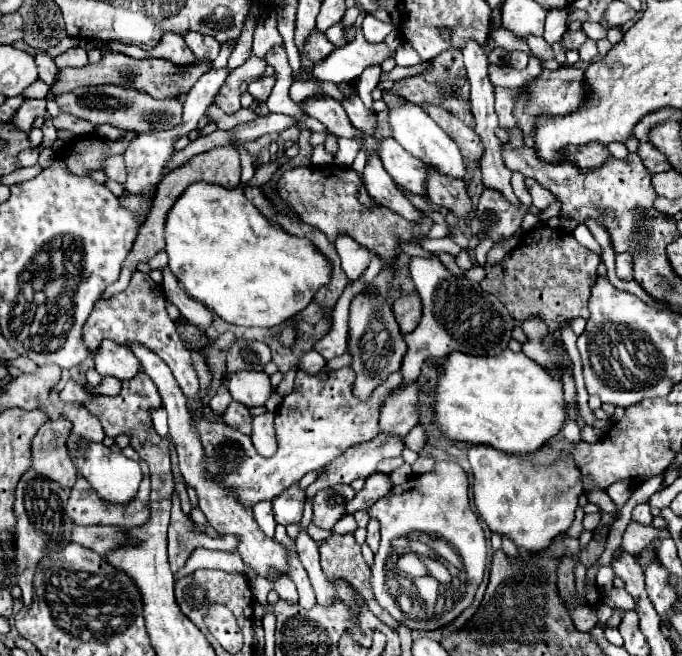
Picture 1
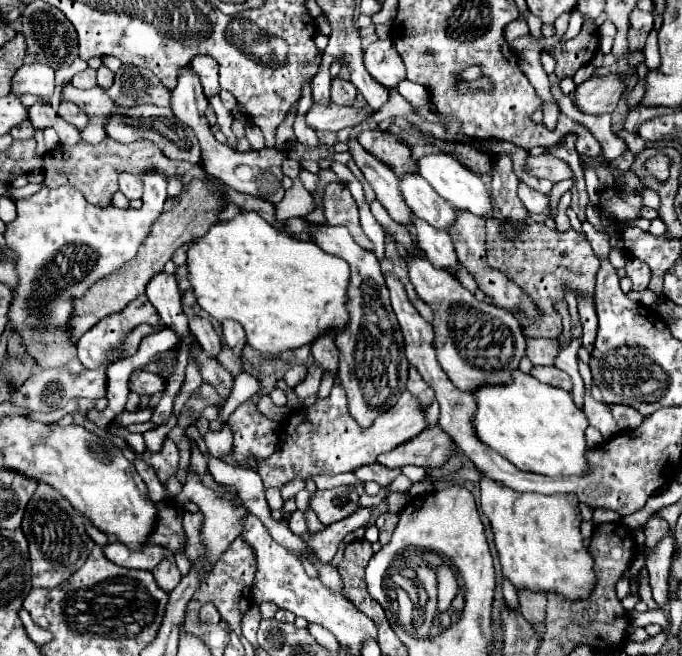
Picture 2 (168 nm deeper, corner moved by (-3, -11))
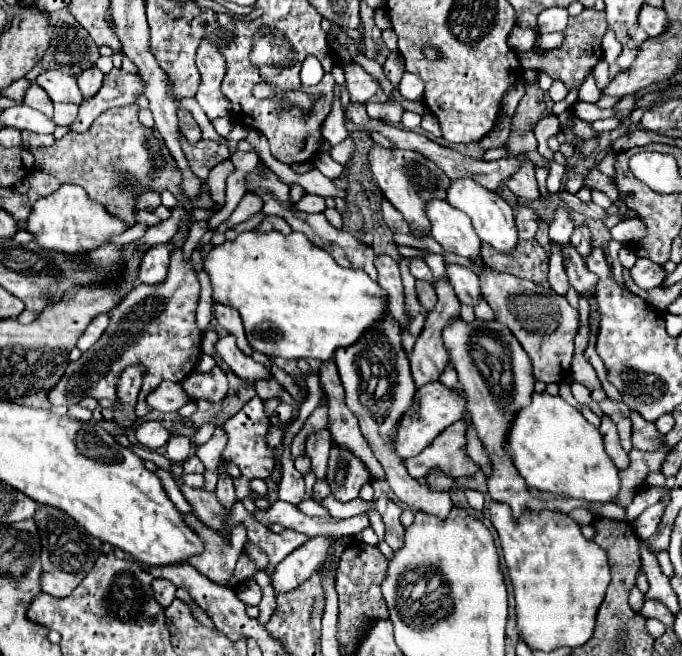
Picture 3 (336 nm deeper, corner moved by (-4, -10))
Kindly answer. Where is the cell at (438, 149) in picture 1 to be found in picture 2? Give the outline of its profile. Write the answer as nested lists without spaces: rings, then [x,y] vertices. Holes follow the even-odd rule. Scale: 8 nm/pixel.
[[[429,155],[419,159],[419,175],[427,179],[427,183],[445,199],[449,201],[455,209],[459,211],[471,211],[477,217],[489,219],[493,217],[493,203],[487,191],[487,185],[483,183],[483,179],[471,171],[467,171],[461,163],[457,163],[453,157],[449,155]]]

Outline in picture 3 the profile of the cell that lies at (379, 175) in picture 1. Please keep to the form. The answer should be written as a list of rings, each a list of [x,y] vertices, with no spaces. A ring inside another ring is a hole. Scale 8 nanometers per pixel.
[[[446,264],[446,274],[448,274],[448,280],[450,280],[458,300],[474,306],[476,300],[480,298],[478,276],[470,268],[460,266],[460,264]]]

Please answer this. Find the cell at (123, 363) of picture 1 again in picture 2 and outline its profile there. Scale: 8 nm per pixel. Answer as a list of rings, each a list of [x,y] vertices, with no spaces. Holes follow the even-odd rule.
[[[139,371],[139,373],[131,375],[129,389],[135,391],[137,395],[149,395],[151,397],[151,395],[155,395],[155,393],[165,389],[165,379],[159,377],[159,375],[153,375],[153,373]]]

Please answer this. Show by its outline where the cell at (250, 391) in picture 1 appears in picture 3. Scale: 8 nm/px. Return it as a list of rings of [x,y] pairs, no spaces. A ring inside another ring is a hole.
[[[168,244],[152,246],[150,250],[146,250],[146,254],[142,258],[138,280],[142,284],[150,284],[150,286],[164,282],[168,276],[168,262],[170,262]]]

